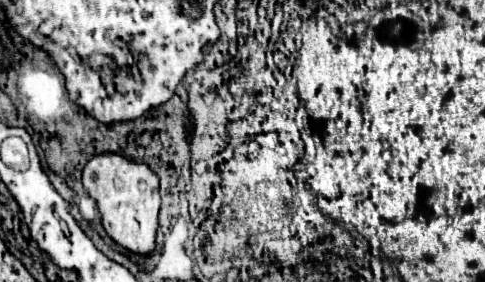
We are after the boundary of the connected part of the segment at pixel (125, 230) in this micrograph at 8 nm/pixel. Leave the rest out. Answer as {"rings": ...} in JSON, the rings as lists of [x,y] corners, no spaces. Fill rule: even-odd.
{"rings":[[[118,153],[94,155],[82,173],[84,189],[96,199],[106,233],[122,247],[134,253],[150,253],[154,249],[156,227],[158,227],[158,175],[150,171],[148,163],[134,163]]]}

